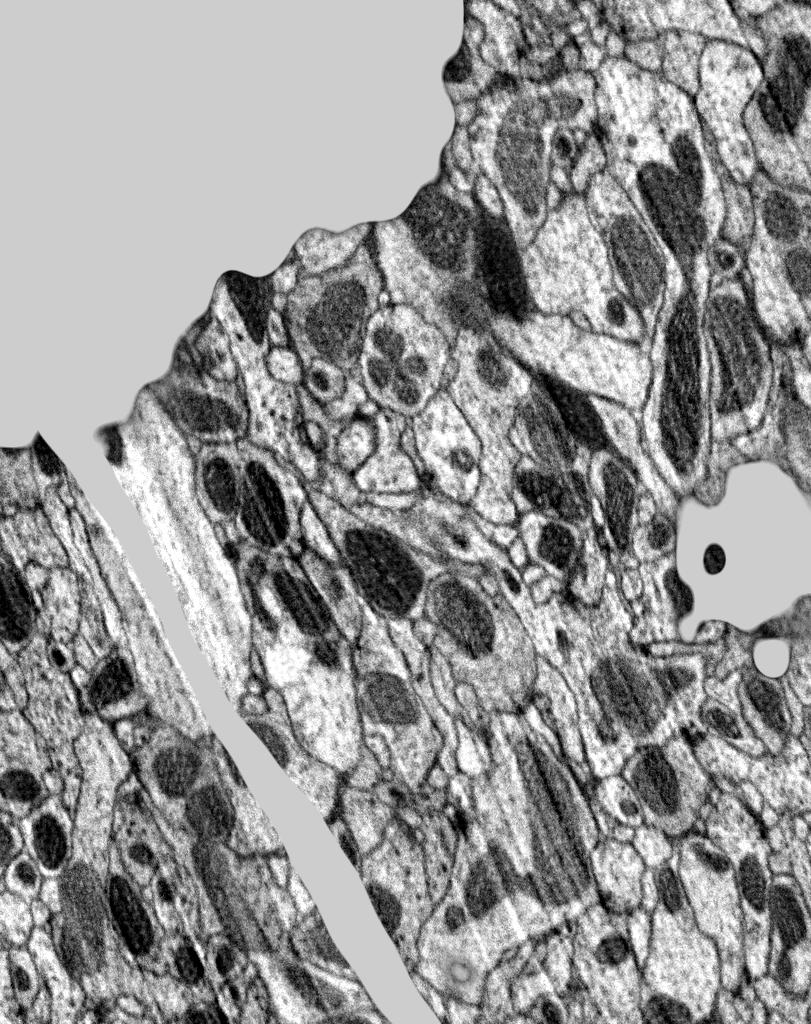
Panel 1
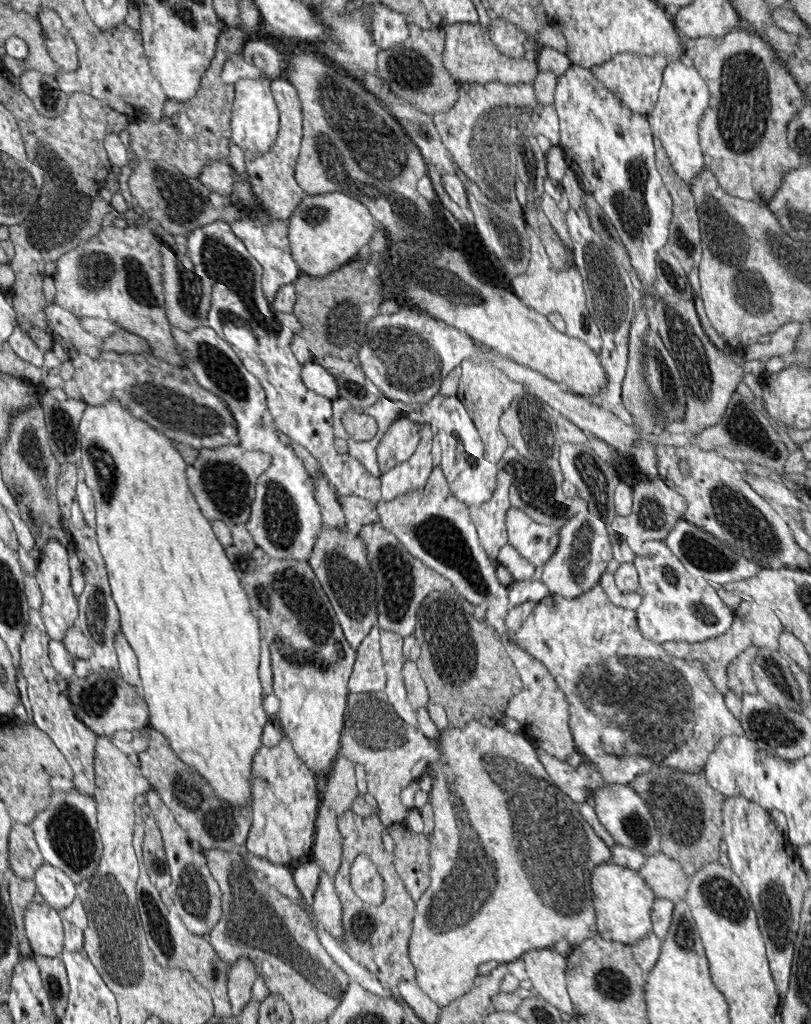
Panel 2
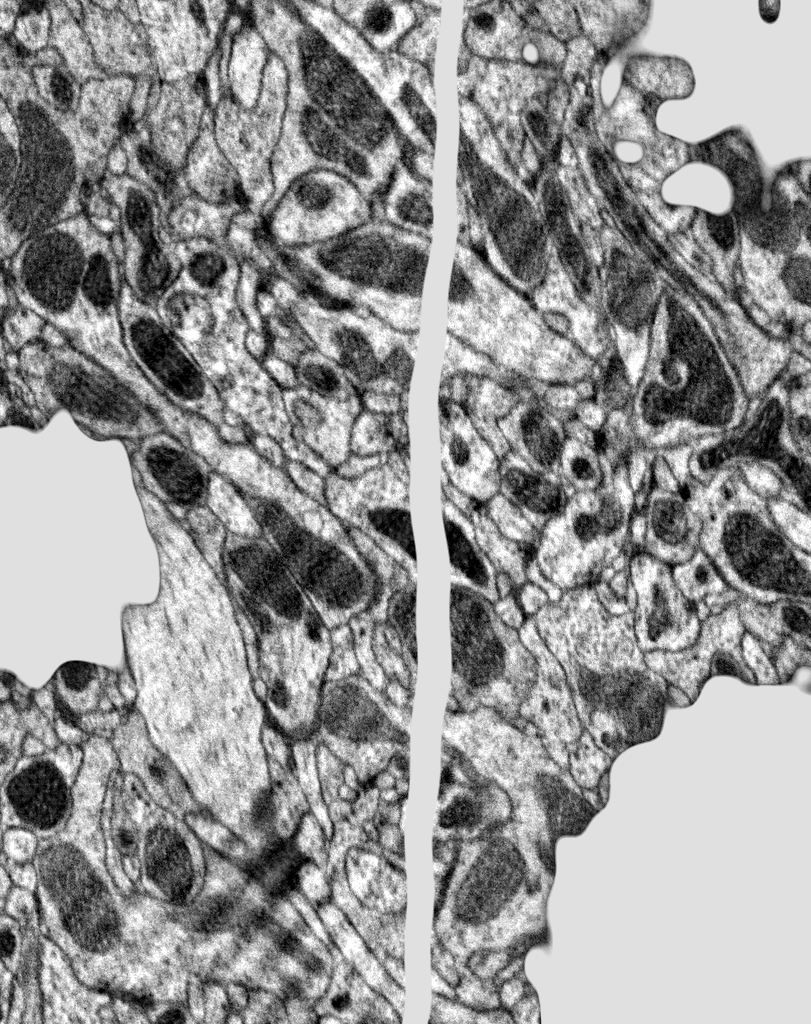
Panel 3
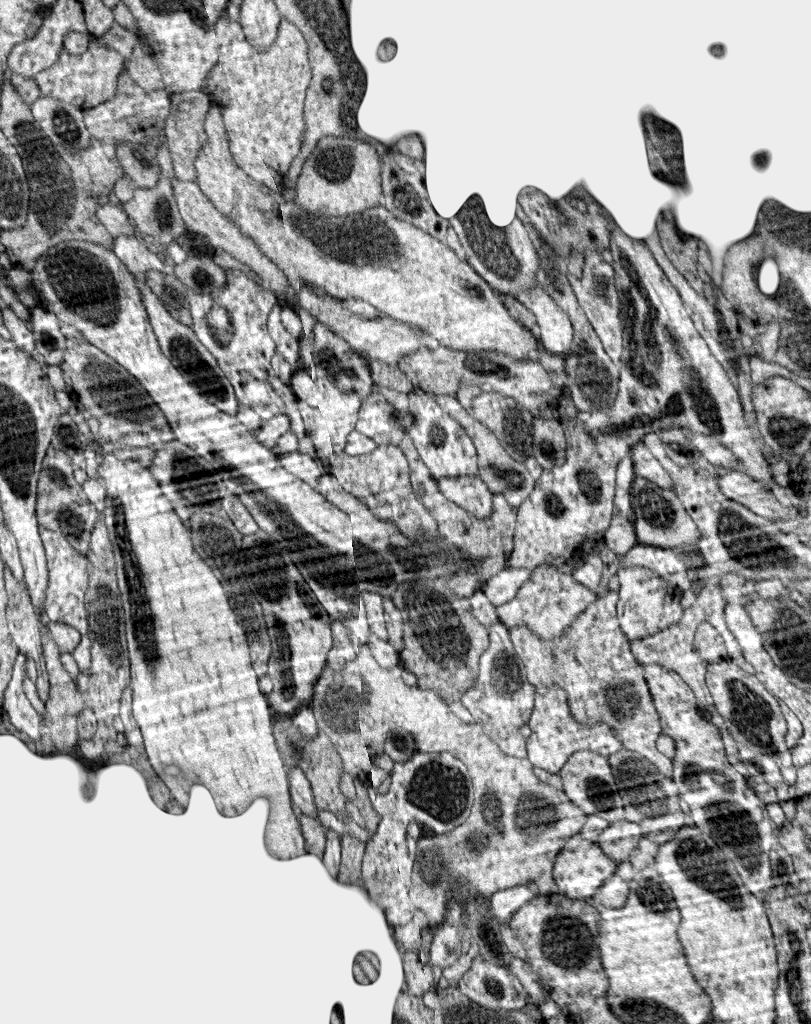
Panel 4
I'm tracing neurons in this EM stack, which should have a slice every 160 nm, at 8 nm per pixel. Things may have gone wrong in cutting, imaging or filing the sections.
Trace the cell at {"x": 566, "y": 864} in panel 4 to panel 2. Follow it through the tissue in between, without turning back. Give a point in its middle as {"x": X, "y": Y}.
{"x": 623, "y": 894}

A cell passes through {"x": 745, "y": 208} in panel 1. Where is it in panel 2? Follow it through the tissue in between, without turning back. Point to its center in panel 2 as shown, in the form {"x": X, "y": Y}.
{"x": 685, "y": 242}

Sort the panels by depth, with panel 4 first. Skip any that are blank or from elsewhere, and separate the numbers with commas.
4, 3, 2, 1

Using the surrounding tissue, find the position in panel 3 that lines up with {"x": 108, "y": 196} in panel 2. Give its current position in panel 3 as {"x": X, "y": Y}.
{"x": 105, "y": 188}

